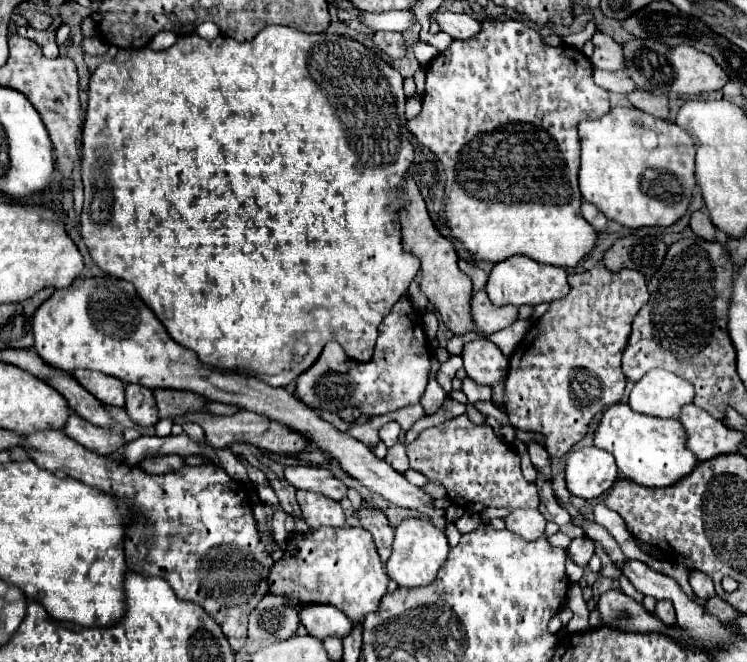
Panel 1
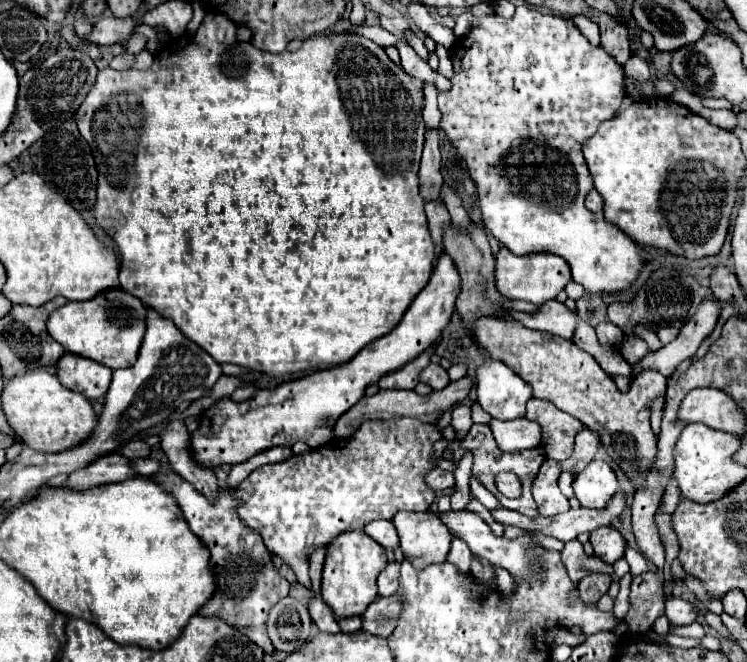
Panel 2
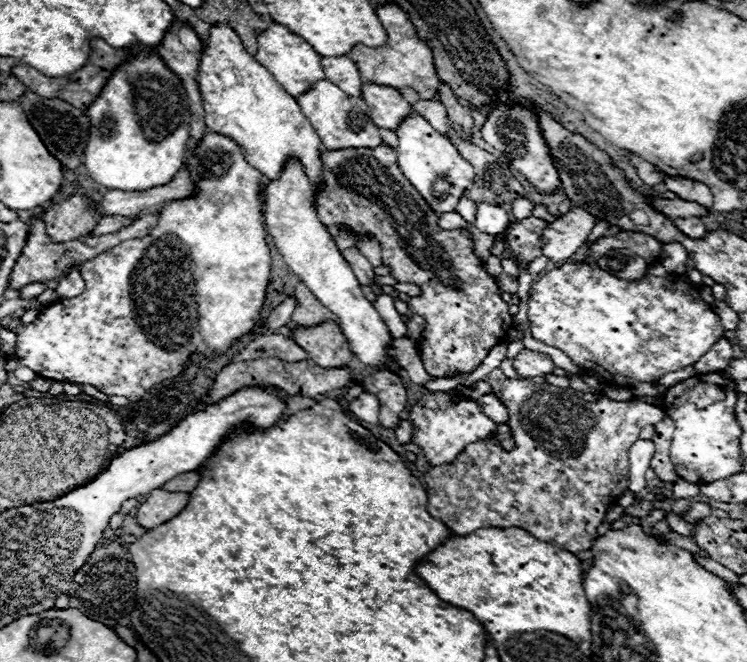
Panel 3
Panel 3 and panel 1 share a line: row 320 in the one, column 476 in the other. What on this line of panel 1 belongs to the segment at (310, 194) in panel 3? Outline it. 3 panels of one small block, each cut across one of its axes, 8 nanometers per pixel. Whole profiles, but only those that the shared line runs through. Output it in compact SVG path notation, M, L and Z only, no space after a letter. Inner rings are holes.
M488 338L468 342L462 358L466 374L482 386L496 386L508 372L508 358Z

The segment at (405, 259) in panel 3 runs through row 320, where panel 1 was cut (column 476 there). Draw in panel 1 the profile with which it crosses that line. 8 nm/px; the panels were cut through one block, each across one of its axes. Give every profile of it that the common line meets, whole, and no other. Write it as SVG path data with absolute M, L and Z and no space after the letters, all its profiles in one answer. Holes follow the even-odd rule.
M466 414L456 416L442 426L426 428L420 436L406 444L410 468L424 474L428 480L440 480L452 502L480 514L484 508L538 508L538 490L528 484L520 470L520 456L502 442L486 424L476 426Z

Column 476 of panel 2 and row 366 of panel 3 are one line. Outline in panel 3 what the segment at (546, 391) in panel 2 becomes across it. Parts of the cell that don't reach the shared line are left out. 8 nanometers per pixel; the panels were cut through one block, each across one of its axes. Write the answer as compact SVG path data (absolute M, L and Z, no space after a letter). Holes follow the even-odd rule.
M324 322L314 328L294 328L292 338L308 352L312 362L324 368L342 368L354 358L346 336L334 322Z

